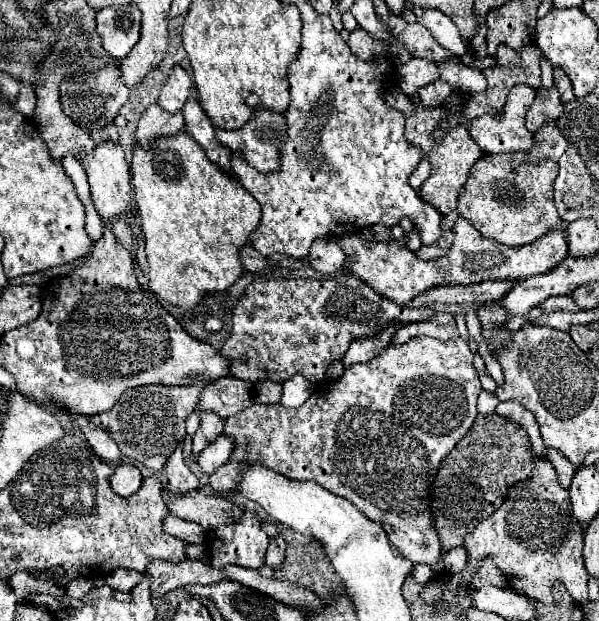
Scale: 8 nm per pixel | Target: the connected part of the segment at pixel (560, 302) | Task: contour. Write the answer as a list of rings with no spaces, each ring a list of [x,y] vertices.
[[[568,295],[550,297],[540,306],[546,313],[558,310],[567,310],[571,312],[578,312],[581,310]]]

